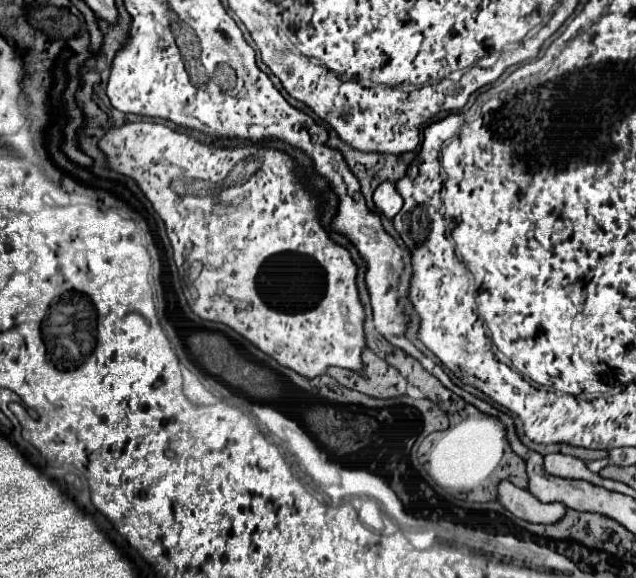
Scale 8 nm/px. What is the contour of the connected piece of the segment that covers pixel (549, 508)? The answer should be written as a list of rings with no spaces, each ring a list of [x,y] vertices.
[[[505,480],[499,482],[497,494],[499,494],[497,500],[503,504],[503,508],[507,508],[517,518],[523,518],[529,522],[549,524],[561,518],[561,514],[565,514],[565,506],[561,506],[561,502],[539,502],[527,490],[517,488],[515,484]]]

